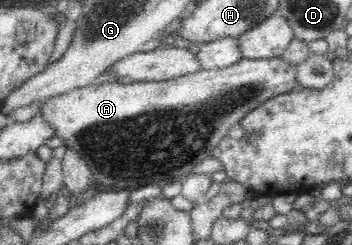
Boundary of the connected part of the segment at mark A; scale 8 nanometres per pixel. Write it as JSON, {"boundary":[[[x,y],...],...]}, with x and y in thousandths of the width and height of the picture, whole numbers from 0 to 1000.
{"boundary":[[[801,229],[736,241],[685,237],[673,249],[673,257],[662,257],[662,265],[651,265],[651,273],[634,282],[565,286],[554,290],[554,298],[540,298],[514,314],[494,314],[474,331],[372,331],[364,343],[344,343],[335,331],[304,331],[284,343],[267,339],[261,351],[205,363],[199,376],[176,380],[162,396],[148,396],[122,412],[111,465],[122,473],[128,506],[151,522],[151,555],[176,567],[190,608],[207,612],[230,637],[230,653],[256,694],[264,739],[287,739],[287,706],[293,706],[293,714],[298,714],[298,731],[310,731],[310,747],[321,747],[321,739],[327,739],[327,755],[338,755],[338,763],[349,763],[344,747],[372,747],[372,763],[384,763],[384,747],[389,747],[389,755],[440,747],[440,755],[466,759],[477,743],[517,735],[537,718],[548,682],[565,673],[571,657],[582,657],[588,641],[602,641],[602,616],[614,592],[622,592],[628,559],[639,559],[651,522],[659,510],[673,506],[673,494],[679,494],[690,469],[710,457],[713,445],[736,437],[747,412],[759,412],[759,404],[770,404],[770,396],[832,371],[849,343],[844,318],[841,269],[815,257]]]}

